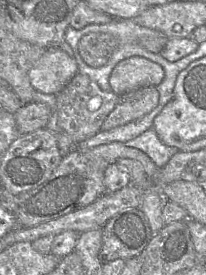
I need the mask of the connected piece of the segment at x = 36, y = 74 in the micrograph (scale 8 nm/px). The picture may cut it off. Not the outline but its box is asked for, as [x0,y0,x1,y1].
[29,47,78,95]

